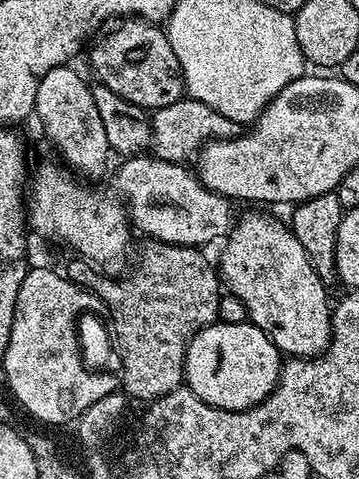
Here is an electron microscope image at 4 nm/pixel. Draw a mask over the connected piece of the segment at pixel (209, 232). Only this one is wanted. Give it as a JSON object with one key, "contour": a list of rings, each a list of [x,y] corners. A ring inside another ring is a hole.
{"contour":[[[147,155],[120,160],[115,173],[114,192],[129,210],[129,219],[138,232],[140,229],[148,233],[146,236],[152,241],[196,247],[207,247],[210,241],[226,238],[237,220],[232,198],[205,187],[186,164],[143,156]]]}

